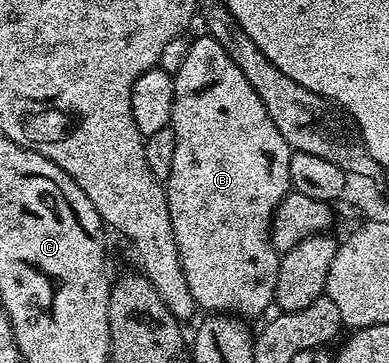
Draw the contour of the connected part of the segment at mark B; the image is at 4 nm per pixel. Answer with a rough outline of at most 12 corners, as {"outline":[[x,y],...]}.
{"outline":[[214,36],[164,181],[198,309],[274,303],[289,143]]}

